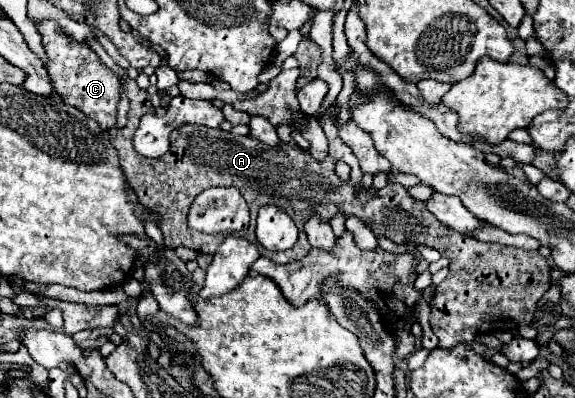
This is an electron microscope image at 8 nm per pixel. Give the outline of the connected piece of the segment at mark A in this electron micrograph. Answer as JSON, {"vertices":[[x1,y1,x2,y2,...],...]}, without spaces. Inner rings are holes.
{"vertices":[[134,79,126,83,126,95,130,97,128,125,124,129,110,129,108,137,112,147,118,153,120,167,124,171,126,181,136,191,140,203,158,213,158,229,162,231,164,243,170,249,178,245,190,247,198,253,214,255,224,235,204,235,196,233,186,225,186,215,192,207,192,201,208,187,236,187,244,193,252,209,252,225,244,233,244,237,256,243,256,213,258,205,274,203,284,209,290,217,294,217,296,227,300,229,300,237,296,247,288,251,266,251,260,249,260,255,272,259,278,265,300,261,308,251,308,239,304,237,304,221,318,211,324,221,330,221,336,213,356,215,366,225,372,227,376,235,386,235,394,243,412,243,428,245,438,249,442,257,450,259,448,277,436,287,434,309,430,313,430,325,436,337,440,339,440,347,450,349,460,343,472,343,480,333,488,331,514,331,532,323,536,315,536,301,550,289,550,265,538,251,528,249,512,249,498,243,482,243,466,237,462,233,454,233,432,213,428,213,424,201,416,201,408,195,408,189,402,185,386,185,380,191,372,189,352,189,350,183,342,183,334,173,336,163,332,157,326,161,316,161,308,151,300,147,290,147,286,143,280,149,264,149,260,141,254,137,238,137,230,131,220,129,204,129,198,125,182,125,174,129,170,135,170,149,164,157,144,159,134,151,132,137,140,125,140,117,146,113,154,113,154,107,148,99,148,93,136,85]]}

